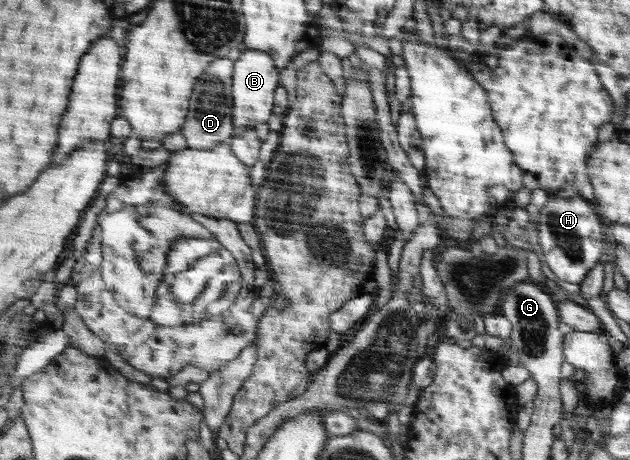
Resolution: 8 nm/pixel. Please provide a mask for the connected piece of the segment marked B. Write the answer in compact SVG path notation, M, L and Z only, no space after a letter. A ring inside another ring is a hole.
M246 49L235 62L234 69L234 131L245 132L259 123L265 123L272 115L277 77L274 58L270 53Z

